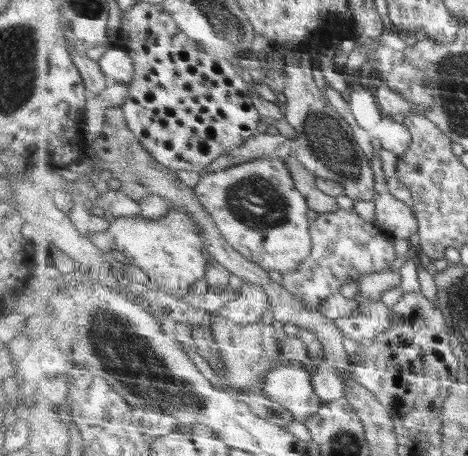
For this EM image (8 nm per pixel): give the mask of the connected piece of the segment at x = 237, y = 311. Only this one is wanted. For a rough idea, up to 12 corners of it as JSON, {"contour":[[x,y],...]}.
{"contour":[[245,280],[240,296],[215,312],[235,324],[261,323],[274,311],[262,285]]}

